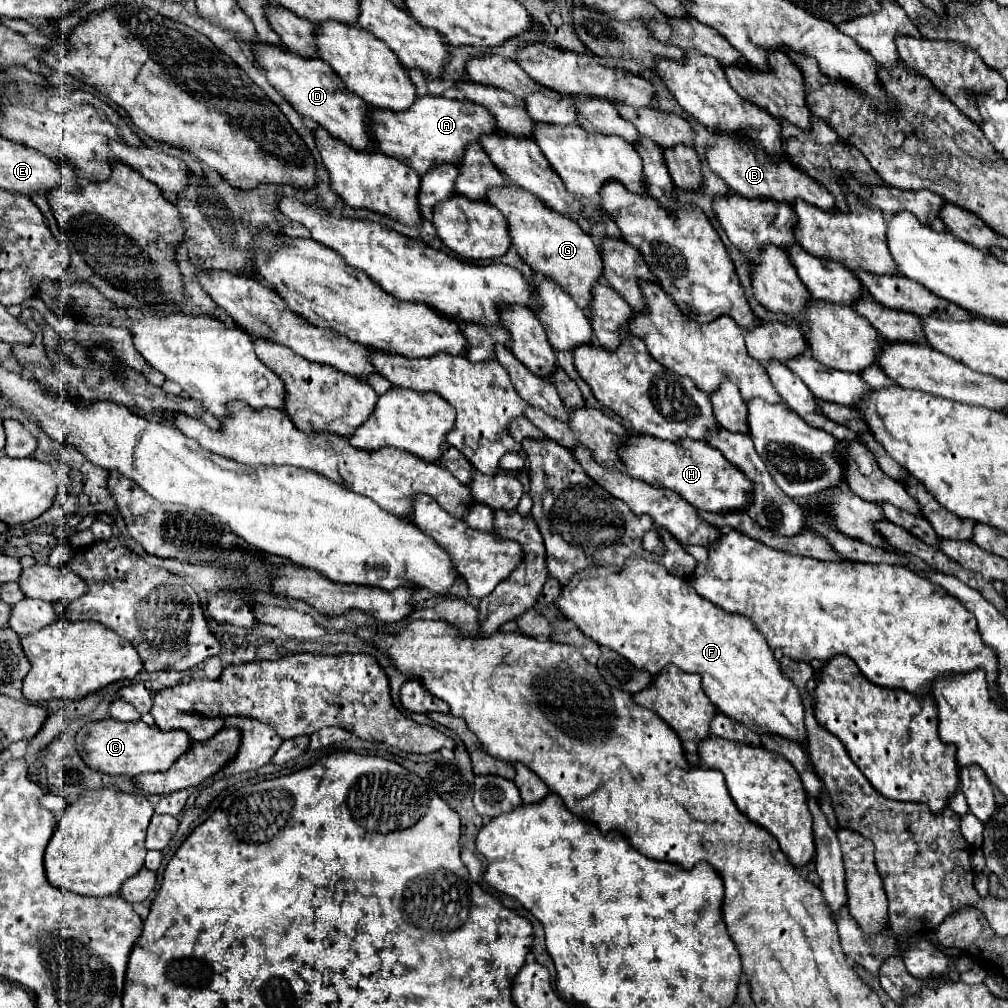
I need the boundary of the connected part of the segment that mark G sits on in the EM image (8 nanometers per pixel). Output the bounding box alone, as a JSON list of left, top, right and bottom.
[487,184,603,310]

